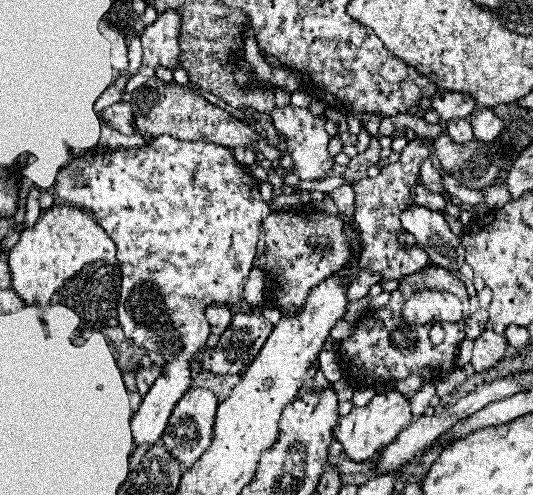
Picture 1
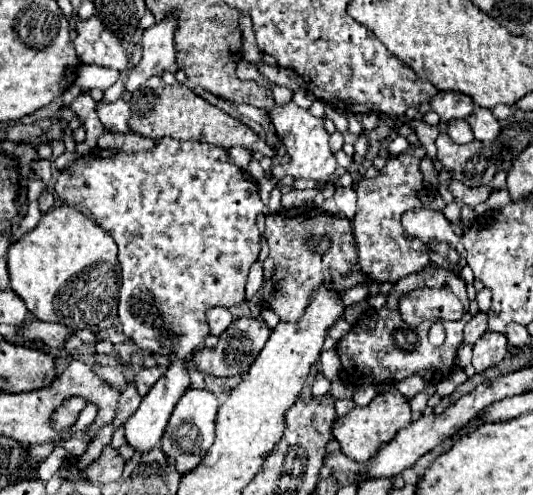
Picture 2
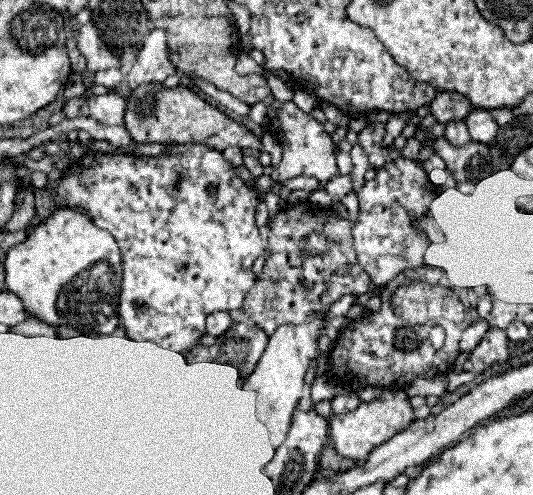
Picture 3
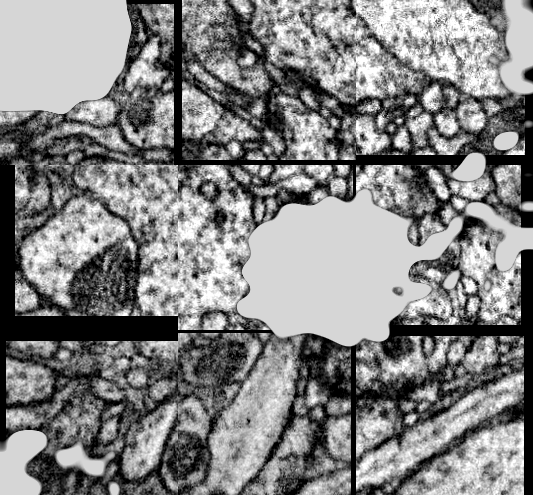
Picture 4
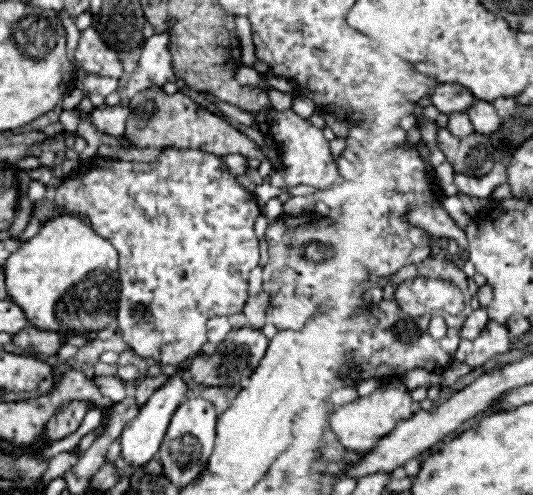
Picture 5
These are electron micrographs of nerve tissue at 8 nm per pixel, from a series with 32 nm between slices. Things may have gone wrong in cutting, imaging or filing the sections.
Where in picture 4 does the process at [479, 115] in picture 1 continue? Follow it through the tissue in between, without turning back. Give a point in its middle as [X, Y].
[471, 115]

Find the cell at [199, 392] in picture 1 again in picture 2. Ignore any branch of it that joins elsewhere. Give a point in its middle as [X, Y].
[191, 429]

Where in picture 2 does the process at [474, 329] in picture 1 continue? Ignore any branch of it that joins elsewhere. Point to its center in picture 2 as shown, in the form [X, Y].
[474, 330]

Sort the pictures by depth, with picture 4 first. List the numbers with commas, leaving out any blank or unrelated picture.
4, 3, 5, 2, 1

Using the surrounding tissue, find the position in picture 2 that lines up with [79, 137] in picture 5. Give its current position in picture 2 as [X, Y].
[80, 129]

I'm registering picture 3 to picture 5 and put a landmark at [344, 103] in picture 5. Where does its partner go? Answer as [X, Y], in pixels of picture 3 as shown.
[344, 95]

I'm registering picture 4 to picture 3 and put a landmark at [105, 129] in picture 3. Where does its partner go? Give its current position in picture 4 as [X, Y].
[101, 133]

